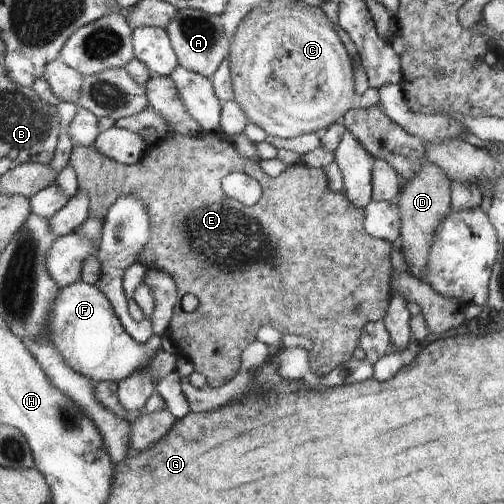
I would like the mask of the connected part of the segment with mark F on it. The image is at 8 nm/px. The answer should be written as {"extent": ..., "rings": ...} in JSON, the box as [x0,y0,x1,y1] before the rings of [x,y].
{"extent":[48,281,162,383],"rings":[[[80,281],[60,288],[60,294],[56,294],[52,314],[48,316],[48,338],[52,338],[52,346],[56,346],[58,354],[72,370],[92,378],[94,383],[117,383],[128,378],[128,374],[150,368],[156,350],[161,348],[162,337],[153,334],[144,344],[136,342],[124,330],[105,294]]]}

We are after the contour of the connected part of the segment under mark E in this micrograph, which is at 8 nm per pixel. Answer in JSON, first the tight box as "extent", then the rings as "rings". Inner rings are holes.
{"extent":[69,130,392,388],"rings":[[[199,130],[196,136],[188,138],[188,136],[182,136],[182,134],[167,132],[166,138],[160,144],[156,142],[156,144],[146,147],[144,156],[136,164],[122,164],[104,156],[104,154],[98,154],[98,150],[94,150],[94,145],[71,147],[69,164],[76,172],[80,190],[86,192],[86,196],[90,200],[90,206],[88,206],[90,215],[98,216],[102,223],[104,218],[106,218],[108,208],[115,204],[120,196],[126,196],[129,193],[130,196],[134,196],[134,198],[144,204],[144,208],[146,208],[146,212],[149,214],[150,238],[148,239],[148,244],[140,252],[140,256],[138,256],[138,263],[146,266],[148,269],[168,274],[176,284],[179,301],[186,294],[196,296],[198,306],[191,313],[186,312],[181,304],[175,305],[172,313],[172,322],[170,322],[167,332],[170,334],[170,340],[172,340],[172,344],[174,344],[179,354],[184,356],[184,358],[188,358],[194,364],[195,371],[205,376],[206,382],[210,387],[220,388],[220,386],[224,386],[224,384],[230,382],[236,376],[241,367],[241,354],[244,352],[244,348],[250,346],[252,342],[258,341],[256,332],[262,326],[274,326],[280,332],[292,332],[292,334],[300,334],[303,338],[304,336],[310,338],[314,345],[308,354],[312,372],[316,375],[325,375],[329,370],[334,370],[336,366],[342,366],[344,362],[352,360],[354,350],[360,346],[360,332],[362,332],[364,326],[368,323],[382,321],[384,316],[386,316],[392,291],[390,286],[392,243],[388,240],[383,241],[380,238],[372,238],[370,234],[366,234],[366,230],[364,230],[364,208],[356,208],[346,198],[346,194],[343,191],[336,192],[332,188],[328,188],[328,180],[323,169],[315,169],[300,163],[299,165],[287,167],[276,178],[272,178],[260,170],[258,162],[240,156],[240,152],[232,146],[234,142],[233,139],[224,133],[214,134],[214,132]],[[232,173],[248,174],[250,178],[254,178],[261,184],[261,198],[256,203],[256,206],[246,206],[238,202],[238,200],[228,198],[222,192],[222,178]]]}

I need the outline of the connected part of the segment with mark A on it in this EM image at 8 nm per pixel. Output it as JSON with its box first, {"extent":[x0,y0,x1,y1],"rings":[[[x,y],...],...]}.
{"extent":[165,9,233,79],"rings":[[[198,9],[178,10],[165,30],[178,58],[178,65],[186,70],[210,79],[224,59],[230,56],[233,40],[224,36],[224,26],[218,15],[208,14]]]}

